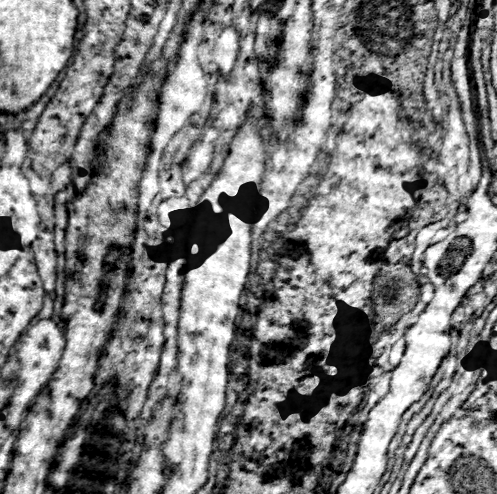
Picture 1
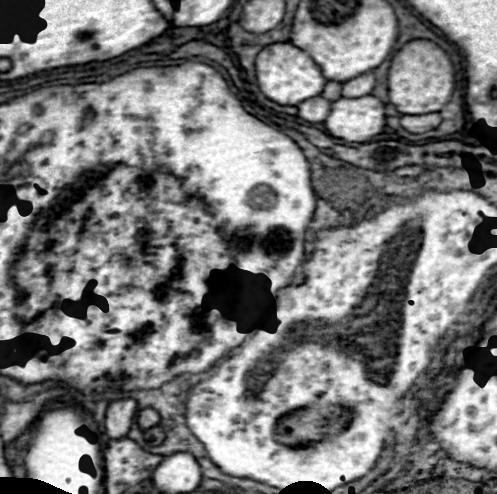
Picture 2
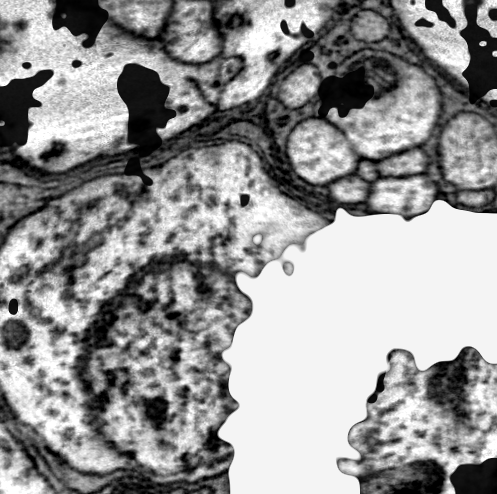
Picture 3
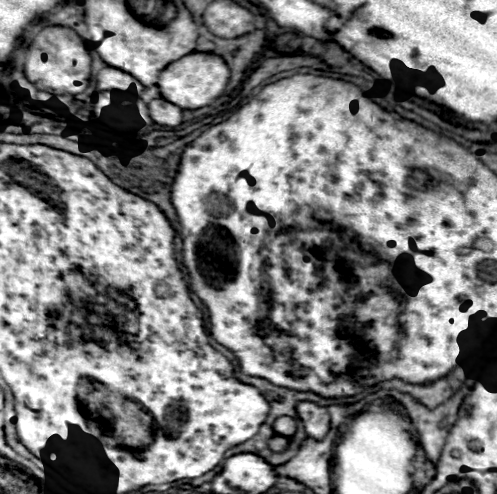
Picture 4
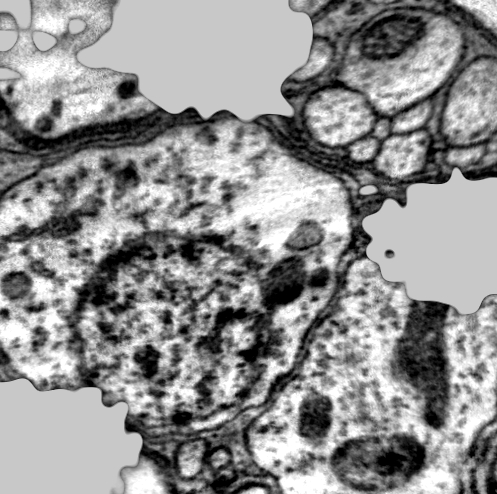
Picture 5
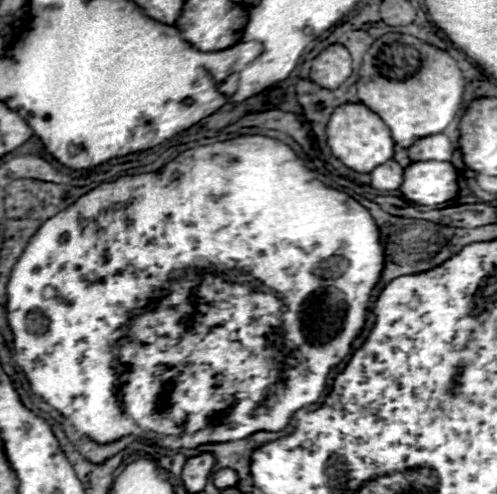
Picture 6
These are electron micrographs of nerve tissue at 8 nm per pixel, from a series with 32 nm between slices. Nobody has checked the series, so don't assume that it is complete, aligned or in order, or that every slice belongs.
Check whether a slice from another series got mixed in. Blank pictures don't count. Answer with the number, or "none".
1

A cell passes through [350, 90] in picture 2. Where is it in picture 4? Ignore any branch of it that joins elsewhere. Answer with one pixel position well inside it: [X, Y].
[111, 79]

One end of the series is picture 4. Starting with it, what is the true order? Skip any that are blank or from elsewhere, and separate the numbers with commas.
4, 6, 3, 5, 2

